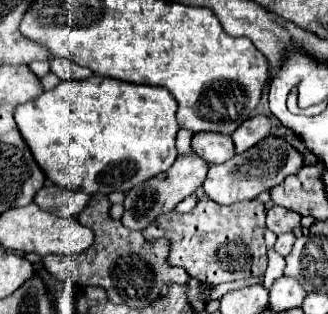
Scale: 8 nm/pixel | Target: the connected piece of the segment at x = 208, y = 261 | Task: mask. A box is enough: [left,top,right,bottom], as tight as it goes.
[142,198,266,284]

